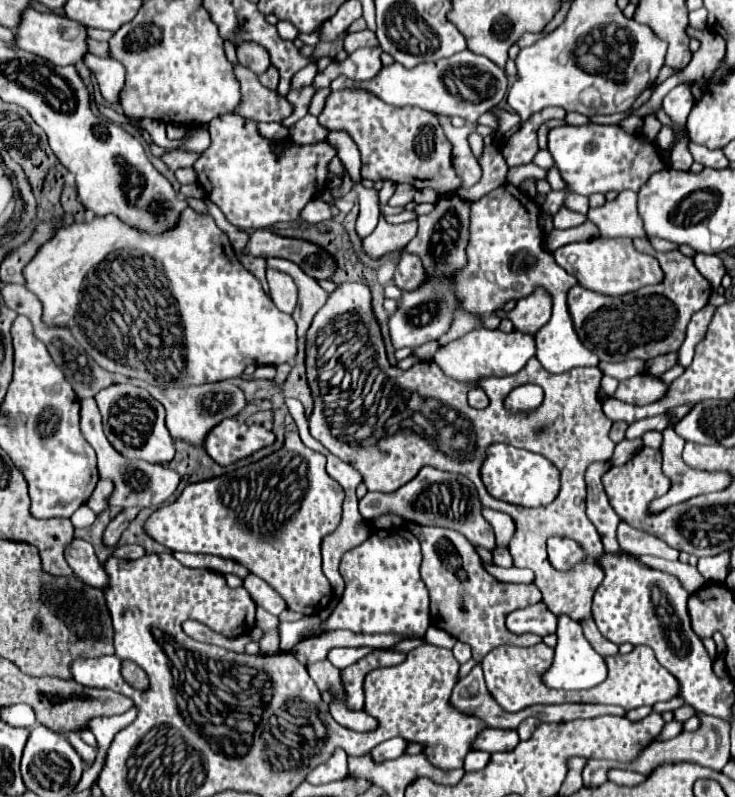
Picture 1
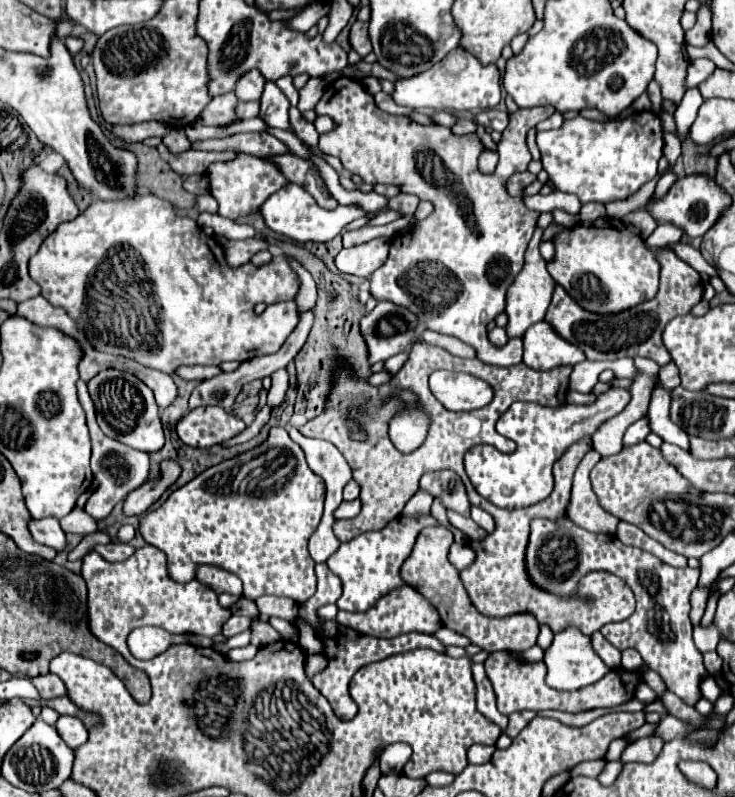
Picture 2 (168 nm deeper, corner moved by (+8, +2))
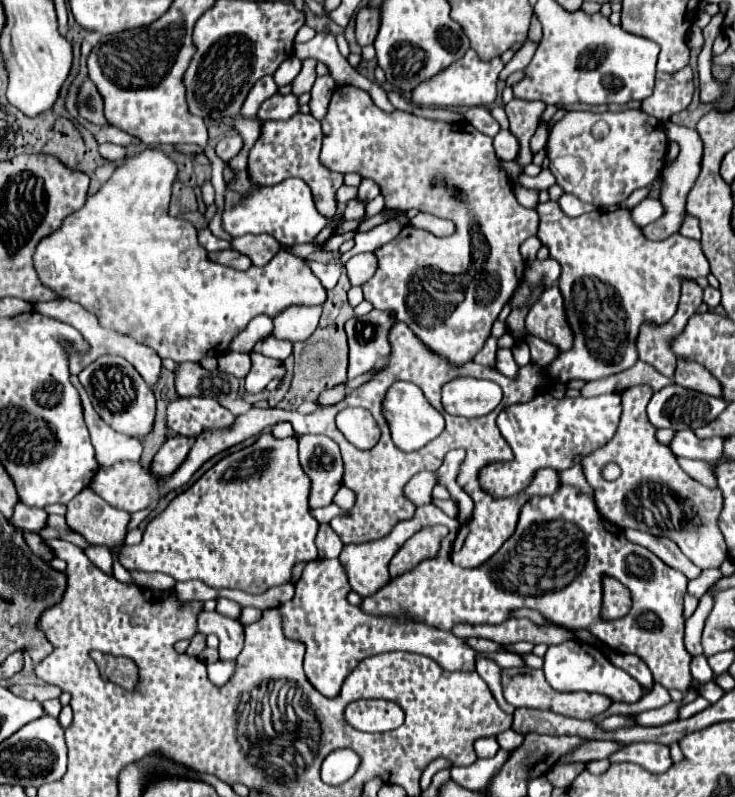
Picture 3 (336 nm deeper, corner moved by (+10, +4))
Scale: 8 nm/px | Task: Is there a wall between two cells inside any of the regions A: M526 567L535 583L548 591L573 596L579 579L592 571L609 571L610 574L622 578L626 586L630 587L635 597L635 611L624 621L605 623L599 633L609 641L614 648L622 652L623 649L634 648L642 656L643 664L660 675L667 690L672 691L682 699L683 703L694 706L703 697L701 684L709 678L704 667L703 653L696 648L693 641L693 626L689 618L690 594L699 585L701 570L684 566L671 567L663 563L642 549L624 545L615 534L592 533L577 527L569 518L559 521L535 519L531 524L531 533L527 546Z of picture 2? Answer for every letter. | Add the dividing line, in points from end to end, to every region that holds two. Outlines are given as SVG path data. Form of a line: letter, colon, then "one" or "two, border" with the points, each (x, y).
A: one

